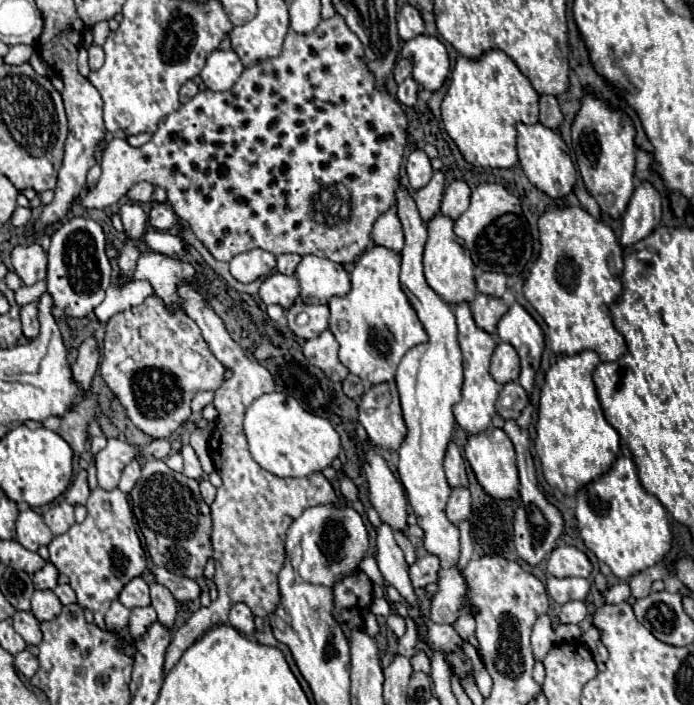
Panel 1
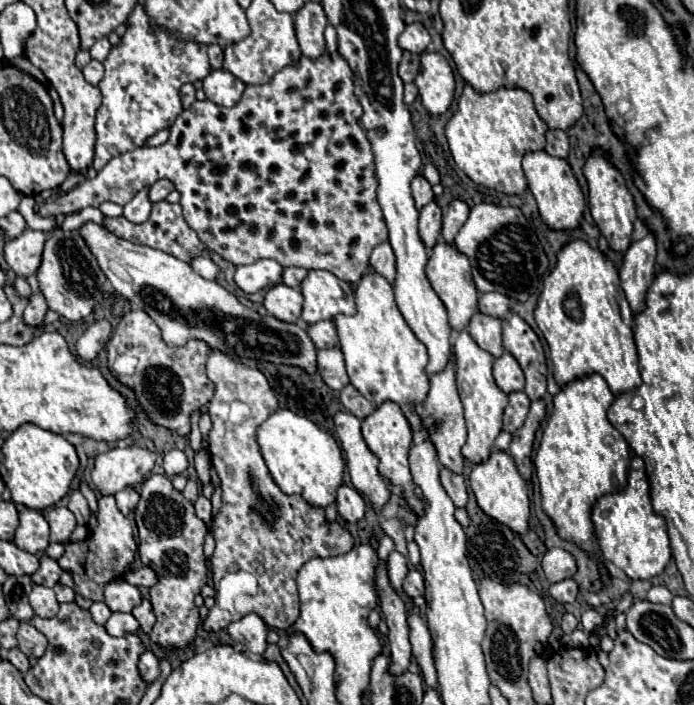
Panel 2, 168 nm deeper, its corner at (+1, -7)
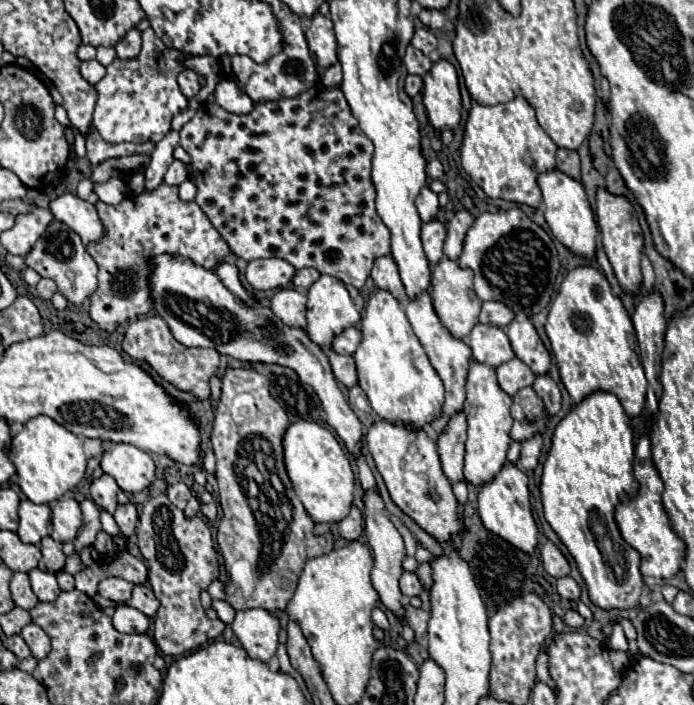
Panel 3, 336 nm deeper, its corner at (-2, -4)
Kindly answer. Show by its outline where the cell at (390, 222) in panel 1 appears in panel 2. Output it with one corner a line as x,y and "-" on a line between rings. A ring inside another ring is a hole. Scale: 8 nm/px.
388,241
380,243
378,247
374,247
372,255
370,255
370,265
376,273
384,275
390,283
394,283
396,277
396,263
394,263
394,251
390,247

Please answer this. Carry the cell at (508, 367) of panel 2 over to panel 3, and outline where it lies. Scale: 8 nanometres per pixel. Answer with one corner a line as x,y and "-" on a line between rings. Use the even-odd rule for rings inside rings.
513,358
505,364
501,364
495,372
497,372
501,390
509,396
515,396
523,386
531,386
535,382
535,374
519,358

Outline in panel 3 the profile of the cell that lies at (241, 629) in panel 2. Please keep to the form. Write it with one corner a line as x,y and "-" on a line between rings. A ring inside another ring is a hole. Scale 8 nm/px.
239,610
231,628
251,658
269,662
271,656
275,656
279,646
277,634
281,626
279,620
273,618
267,610

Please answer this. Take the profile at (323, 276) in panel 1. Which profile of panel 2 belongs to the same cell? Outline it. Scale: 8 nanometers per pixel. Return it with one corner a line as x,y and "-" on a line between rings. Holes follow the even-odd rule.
320,269
308,271
300,287
304,295
302,319
308,325
322,319
332,319
338,313
352,315
356,311
352,293
342,289
340,279
330,271
320,271

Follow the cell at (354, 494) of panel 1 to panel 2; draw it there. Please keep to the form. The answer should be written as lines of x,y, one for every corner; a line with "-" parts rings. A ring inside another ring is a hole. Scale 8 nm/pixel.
342,485
338,489
338,513
344,521
348,523
356,523
364,517
364,511
366,511
366,503
362,499
362,495
354,489
354,487
346,487

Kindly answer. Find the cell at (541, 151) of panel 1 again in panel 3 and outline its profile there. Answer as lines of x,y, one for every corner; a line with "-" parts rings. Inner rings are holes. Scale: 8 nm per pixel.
553,170
553,172
545,172
545,174
539,176
539,188
543,192
545,220
551,228
551,232
553,232
553,236
565,248
569,248
575,256
595,260
599,230
597,230
595,216
593,216
593,210
589,206
589,200
587,200
587,194
585,194
583,186
579,182
575,182
573,178
565,176
563,172

